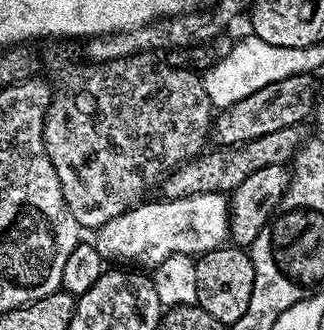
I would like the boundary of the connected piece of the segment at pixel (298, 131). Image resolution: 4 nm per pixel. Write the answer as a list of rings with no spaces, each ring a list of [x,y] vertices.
[[[302,124],[284,126],[284,130],[276,130],[272,134],[252,138],[252,142],[218,146],[213,149],[215,152],[203,151],[202,155],[195,156],[187,164],[175,168],[166,177],[160,188],[160,192],[163,192],[161,195],[165,199],[172,200],[213,192],[233,194],[240,186],[240,182],[244,182],[244,178],[250,177],[256,170],[261,170],[264,166],[289,165],[307,139],[308,133],[304,129]]]

